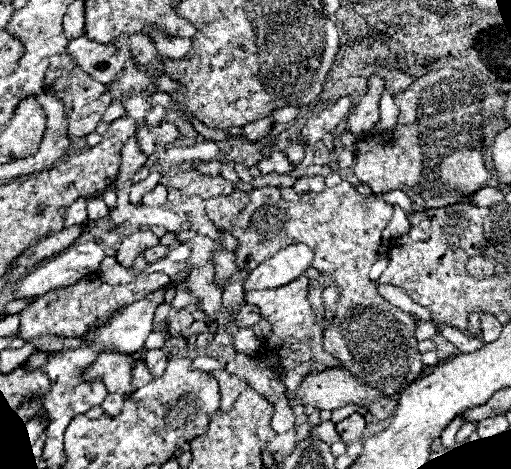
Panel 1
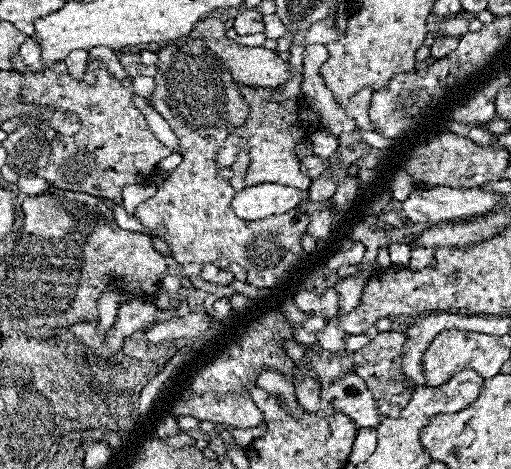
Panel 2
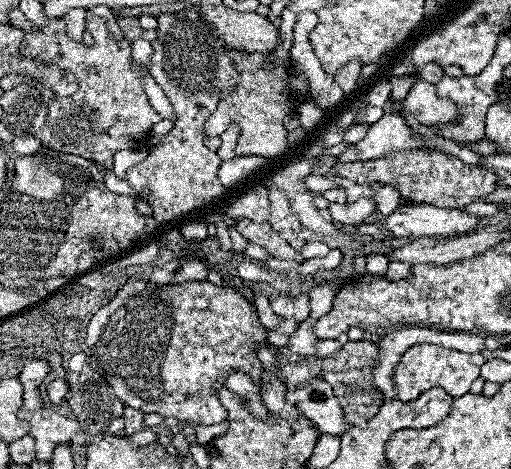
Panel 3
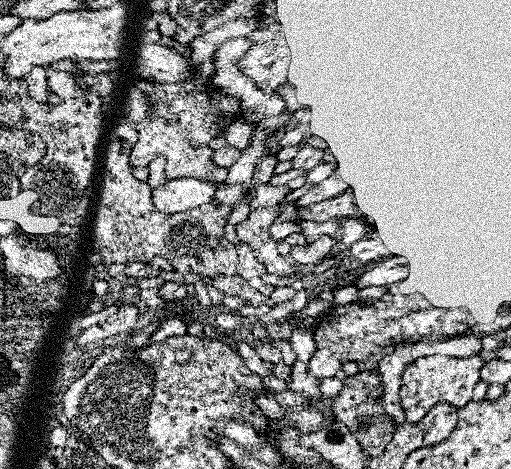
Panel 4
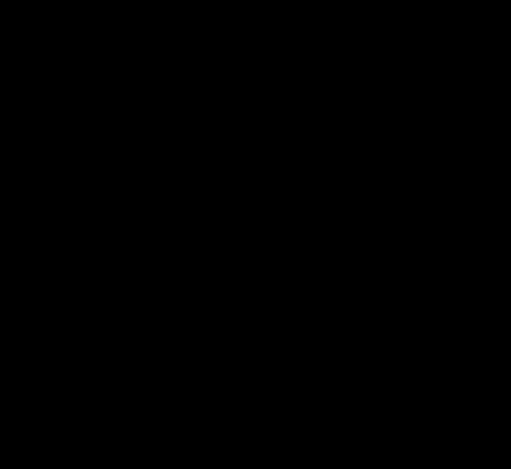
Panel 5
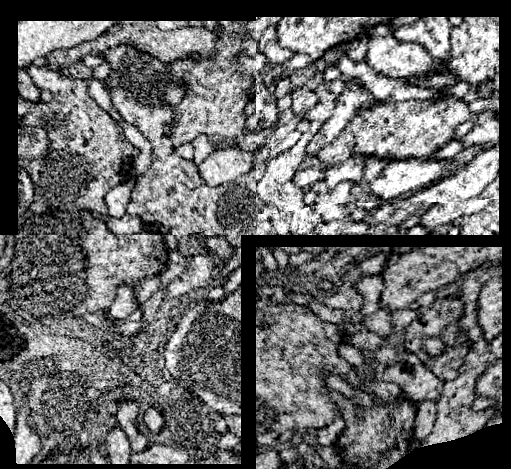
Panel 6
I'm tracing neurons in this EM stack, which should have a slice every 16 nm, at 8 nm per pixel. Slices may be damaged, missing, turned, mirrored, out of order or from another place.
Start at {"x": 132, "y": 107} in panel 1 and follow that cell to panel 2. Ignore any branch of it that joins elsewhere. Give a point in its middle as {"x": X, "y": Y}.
{"x": 334, "y": 339}

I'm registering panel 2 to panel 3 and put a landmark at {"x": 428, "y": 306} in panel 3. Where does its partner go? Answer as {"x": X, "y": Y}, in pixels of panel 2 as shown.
{"x": 455, "y": 292}

